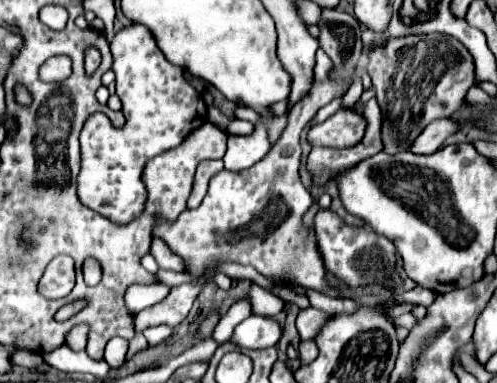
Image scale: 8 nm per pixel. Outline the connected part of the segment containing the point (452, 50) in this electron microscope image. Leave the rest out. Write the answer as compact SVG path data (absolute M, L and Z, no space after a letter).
M447 34L387 38L383 46L367 48L367 58L367 72L383 112L383 150L389 154L407 150L431 120L451 118L463 106L465 94L473 84L471 54Z

